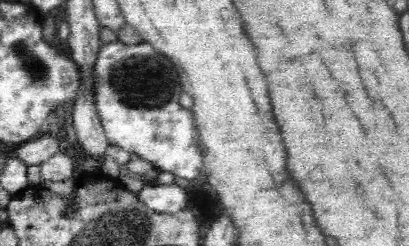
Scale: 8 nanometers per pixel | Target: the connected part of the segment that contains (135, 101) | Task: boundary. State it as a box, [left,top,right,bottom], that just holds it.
[93,39,203,181]

